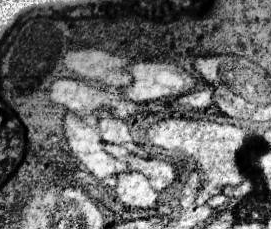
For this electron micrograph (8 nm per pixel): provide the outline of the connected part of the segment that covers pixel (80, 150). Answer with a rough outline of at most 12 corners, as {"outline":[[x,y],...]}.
{"outline":[[65,115],[73,157],[113,187],[129,167],[103,151],[101,133]]}

